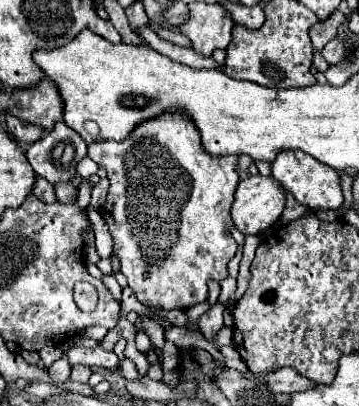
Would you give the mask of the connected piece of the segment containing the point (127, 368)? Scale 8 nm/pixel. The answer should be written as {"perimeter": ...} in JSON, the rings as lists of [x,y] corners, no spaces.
{"perimeter":[[[121,359],[119,369],[121,369],[121,373],[123,373],[123,377],[125,377],[127,381],[135,381],[135,379],[139,379],[139,373],[137,373],[135,365],[133,365],[129,359]]]}

